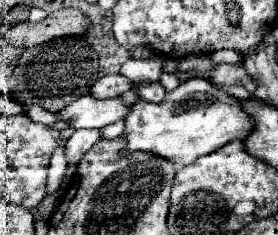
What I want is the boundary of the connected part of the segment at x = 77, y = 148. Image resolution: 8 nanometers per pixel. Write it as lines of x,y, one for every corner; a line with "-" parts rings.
75,130
75,134
67,140
65,154
67,154
67,170
69,176
75,176
79,160
89,152
89,148
99,140
97,130

